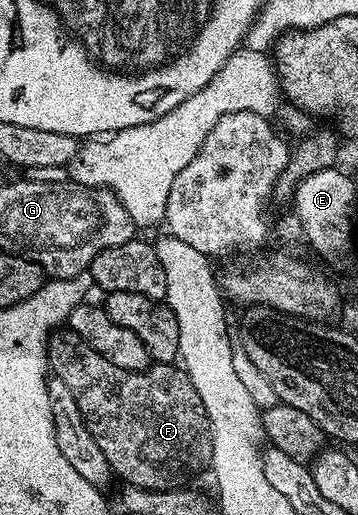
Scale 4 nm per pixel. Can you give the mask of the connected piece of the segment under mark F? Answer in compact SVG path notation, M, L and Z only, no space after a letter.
M71 328L66 330L55 330L48 338L48 367L51 375L66 382L66 386L74 394L74 402L78 402L78 410L82 414L85 424L87 424L90 434L94 438L94 442L98 442L98 450L102 450L102 454L106 454L106 462L113 470L117 477L124 479L125 485L134 488L145 488L151 492L171 492L179 489L187 482L191 476L196 476L200 471L207 469L212 462L212 427L210 426L210 418L206 414L206 406L202 402L202 398L198 398L198 390L194 390L194 382L190 382L187 372L183 367L177 366L175 363L157 364L153 363L147 372L131 372L130 370L122 370L122 366L114 366L114 362L110 362L106 358L102 358L102 354L98 354L90 347L85 340L78 338L78 334L74 334Z

